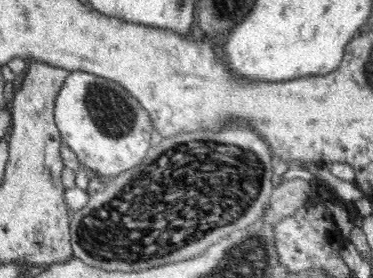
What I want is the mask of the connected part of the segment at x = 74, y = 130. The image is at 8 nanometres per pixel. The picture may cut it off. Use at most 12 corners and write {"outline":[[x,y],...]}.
{"outline":[[70,72],[62,140],[108,180],[140,166],[148,110],[112,80]]}

